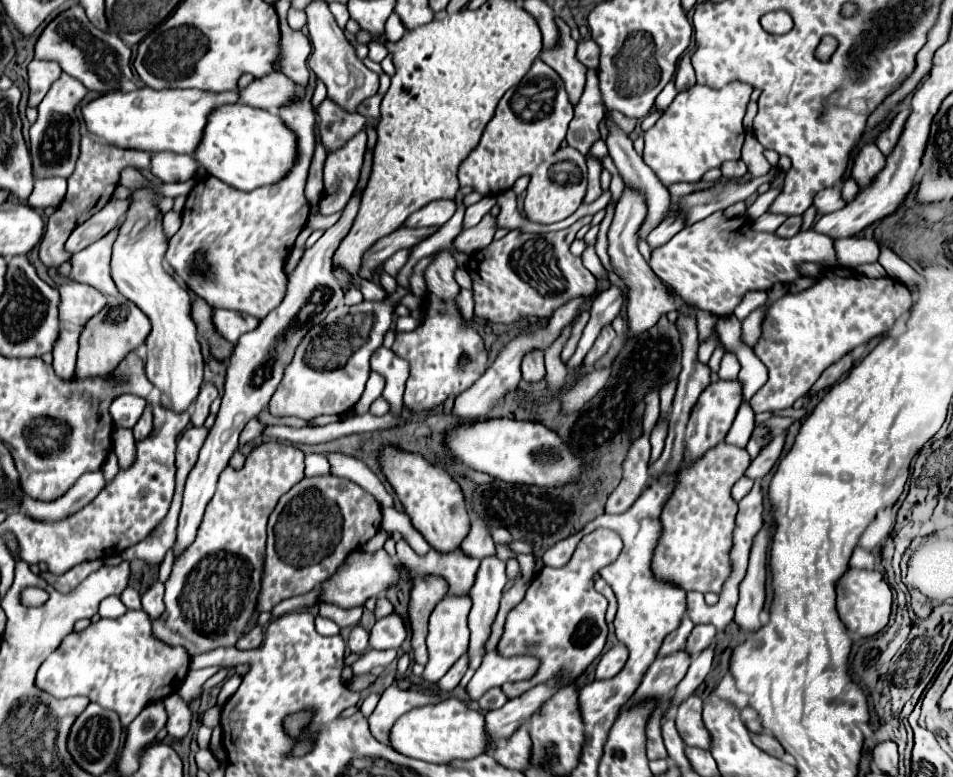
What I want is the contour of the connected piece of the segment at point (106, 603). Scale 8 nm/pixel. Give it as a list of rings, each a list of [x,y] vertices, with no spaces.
[[[106,597],[102,603],[100,603],[100,617],[122,617],[128,609],[124,607],[124,603],[120,601],[120,597]]]

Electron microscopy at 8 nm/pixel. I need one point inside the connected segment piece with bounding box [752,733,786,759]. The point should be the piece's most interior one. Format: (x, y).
(766, 742)

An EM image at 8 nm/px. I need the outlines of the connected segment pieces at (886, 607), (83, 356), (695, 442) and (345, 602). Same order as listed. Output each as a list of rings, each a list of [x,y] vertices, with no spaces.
[[[852,567],[838,583],[838,617],[850,631],[858,631],[860,637],[872,637],[888,625],[892,607],[892,591],[880,571],[864,571]]]
[[[112,299],[94,319],[86,323],[80,333],[80,349],[76,363],[78,377],[96,377],[110,373],[126,357],[126,353],[134,351],[146,341],[148,333],[150,321],[134,303],[130,303],[128,299]]]
[[[718,381],[718,383],[708,385],[706,391],[702,391],[702,395],[690,415],[688,427],[686,427],[686,445],[688,445],[690,457],[700,457],[708,449],[712,449],[714,445],[724,441],[740,403],[742,403],[742,387],[738,381]]]
[[[384,549],[376,551],[376,553],[364,553],[364,551],[354,551],[350,553],[342,567],[338,567],[336,575],[332,579],[326,579],[324,583],[320,583],[320,595],[318,595],[318,605],[320,603],[332,603],[338,605],[342,609],[352,609],[352,607],[360,607],[364,605],[364,601],[372,595],[380,595],[382,591],[386,591],[390,585],[394,585],[400,577],[402,569],[398,565],[392,563],[392,559],[388,557],[388,553]]]

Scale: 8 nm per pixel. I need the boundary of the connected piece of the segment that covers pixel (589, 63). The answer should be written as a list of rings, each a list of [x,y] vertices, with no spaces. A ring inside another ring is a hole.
[[[582,39],[578,43],[578,49],[576,49],[576,59],[586,65],[588,69],[590,67],[598,67],[598,55],[600,55],[600,47],[592,41],[592,39]]]

